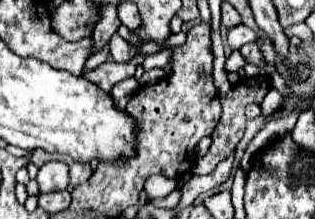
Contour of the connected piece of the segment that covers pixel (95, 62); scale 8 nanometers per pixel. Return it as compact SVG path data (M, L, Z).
M104 45L104 49L100 49L96 55L92 55L92 59L88 59L88 65L86 65L86 69L84 69L84 71L88 71L88 69L94 69L94 67L102 65L102 63L108 59L108 55L110 55L110 45Z

